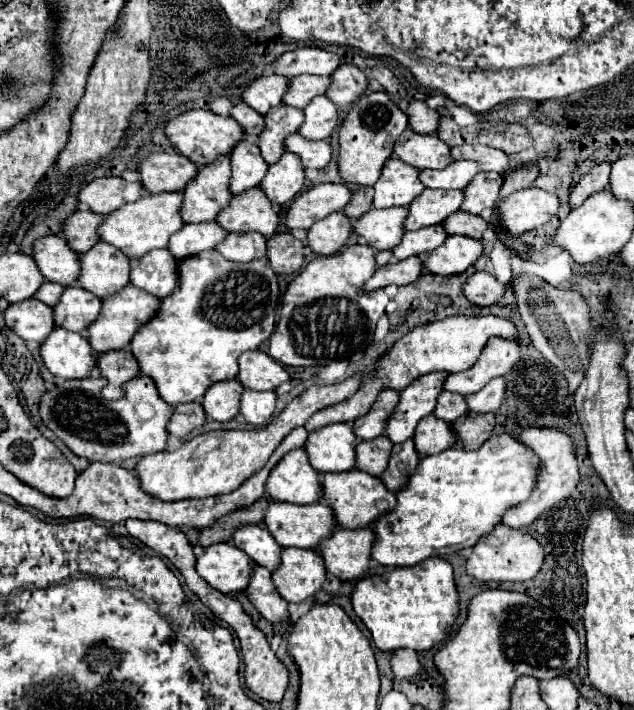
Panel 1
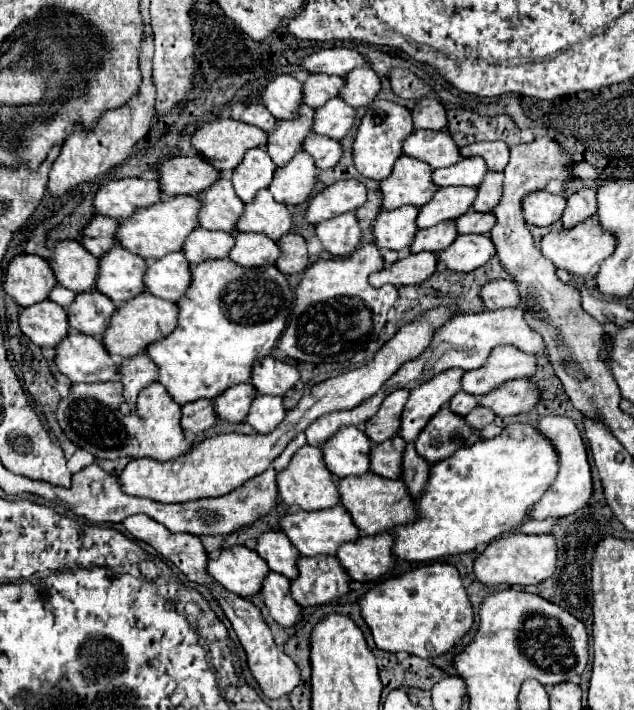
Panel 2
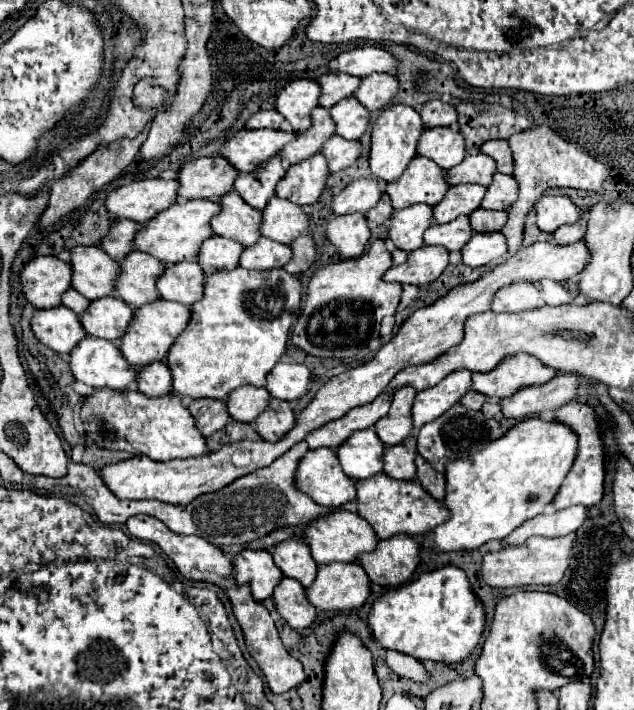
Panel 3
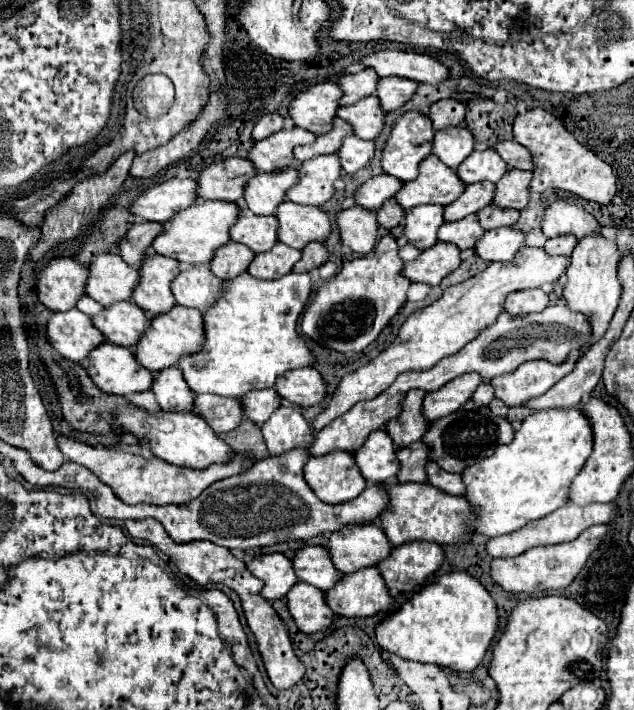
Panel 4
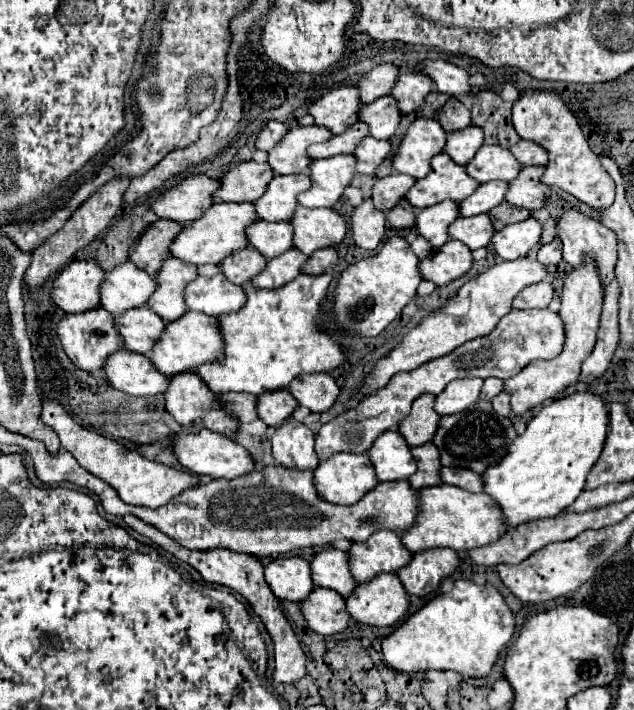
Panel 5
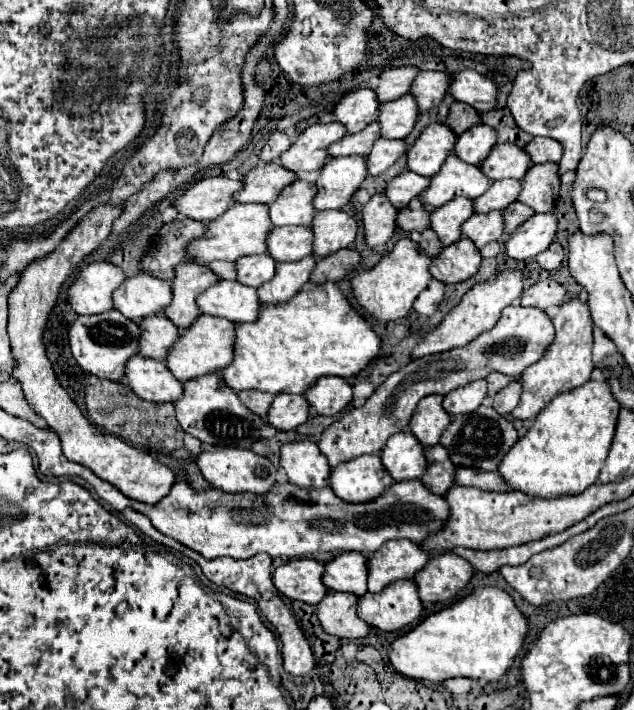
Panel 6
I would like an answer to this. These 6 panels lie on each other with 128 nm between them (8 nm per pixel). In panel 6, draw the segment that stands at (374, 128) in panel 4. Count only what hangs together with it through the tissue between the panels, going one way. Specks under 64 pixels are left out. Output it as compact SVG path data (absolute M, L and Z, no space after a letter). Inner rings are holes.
M410 94L384 102L380 104L380 112L378 112L380 136L388 140L406 138L414 128L416 118L418 118L418 106Z

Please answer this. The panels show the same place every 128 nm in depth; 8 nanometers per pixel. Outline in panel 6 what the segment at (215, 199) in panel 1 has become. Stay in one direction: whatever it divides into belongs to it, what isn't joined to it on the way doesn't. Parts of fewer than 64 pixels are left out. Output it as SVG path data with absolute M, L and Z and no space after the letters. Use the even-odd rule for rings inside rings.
M284 226L272 228L268 234L268 254L276 262L300 260L312 254L312 232L300 226Z

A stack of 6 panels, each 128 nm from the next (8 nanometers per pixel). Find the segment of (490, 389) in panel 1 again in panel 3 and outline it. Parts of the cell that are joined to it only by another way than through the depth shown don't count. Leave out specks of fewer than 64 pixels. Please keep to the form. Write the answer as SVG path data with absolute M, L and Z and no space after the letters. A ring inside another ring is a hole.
M558 374L548 384L520 388L516 396L504 398L500 402L502 414L506 418L530 418L534 414L548 414L558 410L560 406L568 404L580 386L580 378L576 374Z

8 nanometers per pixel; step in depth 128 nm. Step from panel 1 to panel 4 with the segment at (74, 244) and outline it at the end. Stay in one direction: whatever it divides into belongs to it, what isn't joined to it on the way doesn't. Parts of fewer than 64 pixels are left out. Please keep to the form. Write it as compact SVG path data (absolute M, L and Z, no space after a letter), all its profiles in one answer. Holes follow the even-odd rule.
M134 222L130 224L126 236L118 242L120 256L132 268L140 268L140 262L150 248L152 240L162 232L162 224L156 222Z

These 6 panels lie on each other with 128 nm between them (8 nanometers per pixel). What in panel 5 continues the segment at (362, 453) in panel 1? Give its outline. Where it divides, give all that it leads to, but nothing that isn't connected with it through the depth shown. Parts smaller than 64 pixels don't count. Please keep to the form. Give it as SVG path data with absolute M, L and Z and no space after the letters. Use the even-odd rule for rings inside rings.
M428 442L424 446L416 446L412 448L412 456L416 456L416 466L418 470L408 478L410 486L414 490L420 490L424 486L436 486L440 484L440 454L438 448Z

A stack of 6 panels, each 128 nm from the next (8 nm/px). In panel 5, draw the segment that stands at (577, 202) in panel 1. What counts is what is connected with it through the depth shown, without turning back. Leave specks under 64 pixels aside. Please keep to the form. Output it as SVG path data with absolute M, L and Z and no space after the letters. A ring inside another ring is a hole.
M554 238L550 244L540 246L536 256L544 266L558 266L562 262L562 244L558 238Z

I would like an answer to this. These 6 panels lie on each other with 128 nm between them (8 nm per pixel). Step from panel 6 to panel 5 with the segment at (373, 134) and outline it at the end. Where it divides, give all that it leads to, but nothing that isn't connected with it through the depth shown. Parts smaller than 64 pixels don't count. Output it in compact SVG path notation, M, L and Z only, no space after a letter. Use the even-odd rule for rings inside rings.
M354 122L344 134L332 136L328 142L322 142L322 144L312 144L308 148L308 156L316 160L316 158L330 158L336 154L352 154L356 144L364 136L368 136L368 126L362 122Z

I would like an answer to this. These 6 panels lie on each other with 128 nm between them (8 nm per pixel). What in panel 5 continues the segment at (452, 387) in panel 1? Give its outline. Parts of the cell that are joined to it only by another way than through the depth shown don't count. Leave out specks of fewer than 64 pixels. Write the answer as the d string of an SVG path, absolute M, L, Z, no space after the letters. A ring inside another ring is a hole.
M584 260L584 264L572 268L566 274L560 298L562 298L560 316L566 326L564 350L560 356L552 360L536 360L532 364L526 364L520 374L504 380L504 392L510 394L510 406L514 414L524 414L540 402L546 404L552 398L556 398L566 386L576 384L582 362L596 344L596 332L600 326L600 312L604 304L604 286L600 284L600 272L596 272L596 264L592 264L592 260Z

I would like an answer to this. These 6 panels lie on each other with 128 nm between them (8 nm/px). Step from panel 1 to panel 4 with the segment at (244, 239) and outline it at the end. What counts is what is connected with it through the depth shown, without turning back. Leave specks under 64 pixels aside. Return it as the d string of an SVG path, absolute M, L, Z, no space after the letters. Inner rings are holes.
M276 244L272 252L260 252L254 256L248 272L260 280L274 280L292 272L292 266L300 260L300 250L288 248L286 244Z

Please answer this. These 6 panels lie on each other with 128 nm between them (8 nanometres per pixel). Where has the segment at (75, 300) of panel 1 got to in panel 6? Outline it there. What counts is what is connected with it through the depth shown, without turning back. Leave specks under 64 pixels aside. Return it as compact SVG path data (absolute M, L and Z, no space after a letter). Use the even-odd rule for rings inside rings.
M162 312L152 314L140 320L138 324L142 328L138 354L154 360L164 360L164 356L168 354L168 350L174 346L174 342L180 336L178 328Z

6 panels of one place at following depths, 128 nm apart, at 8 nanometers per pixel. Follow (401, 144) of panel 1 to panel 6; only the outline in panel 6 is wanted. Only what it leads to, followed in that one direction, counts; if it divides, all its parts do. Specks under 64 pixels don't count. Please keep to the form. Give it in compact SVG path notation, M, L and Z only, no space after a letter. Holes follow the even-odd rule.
M478 124L458 136L454 154L468 164L480 164L494 144L496 144L496 130L488 128L486 124Z

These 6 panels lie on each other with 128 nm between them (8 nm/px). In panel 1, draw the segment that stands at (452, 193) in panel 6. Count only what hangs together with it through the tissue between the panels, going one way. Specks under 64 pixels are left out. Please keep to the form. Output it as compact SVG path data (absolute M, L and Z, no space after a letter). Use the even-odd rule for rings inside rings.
M390 158L378 182L374 184L374 208L392 208L392 206L408 206L424 186L418 180L418 170L410 164Z

